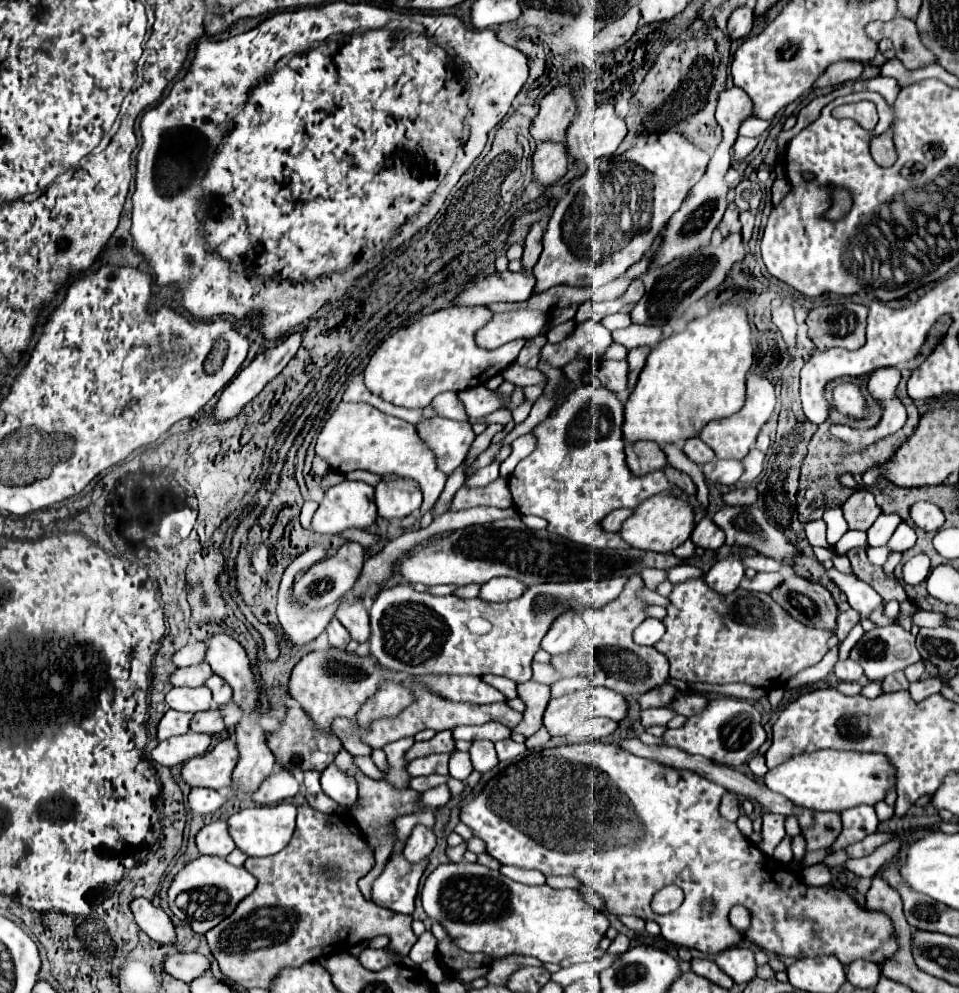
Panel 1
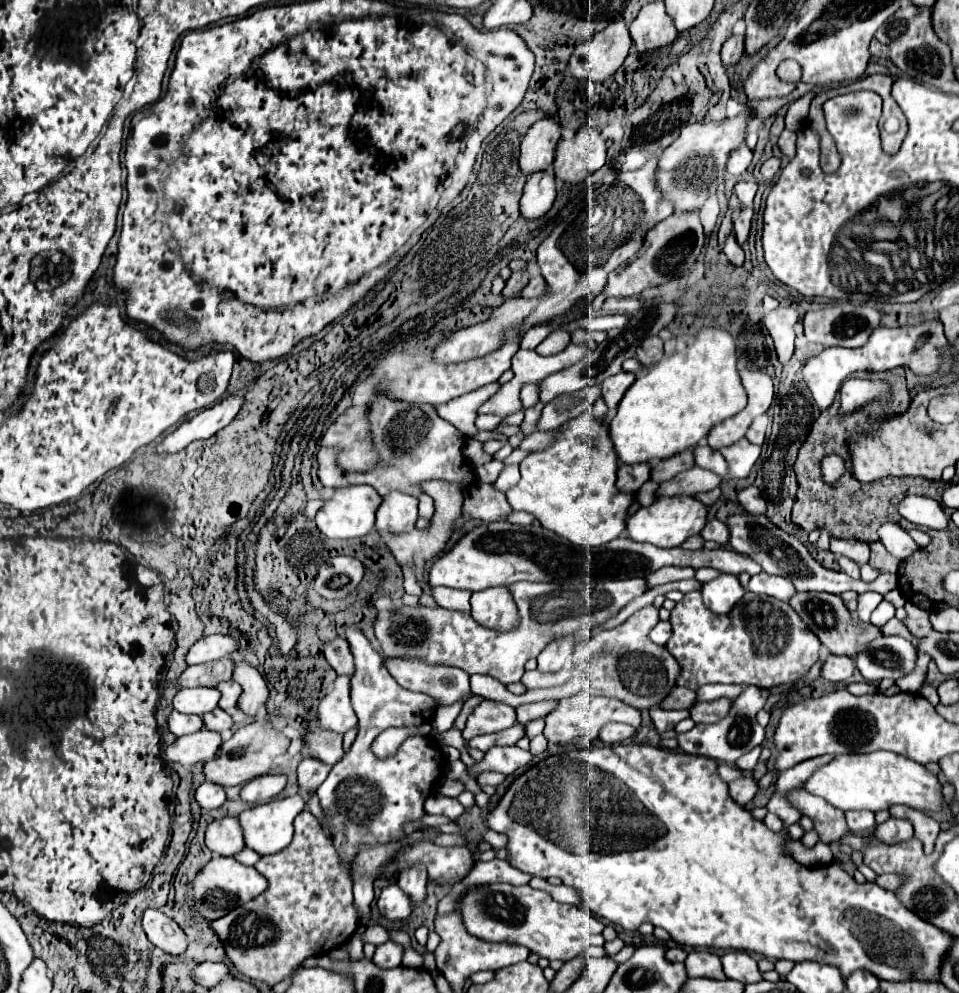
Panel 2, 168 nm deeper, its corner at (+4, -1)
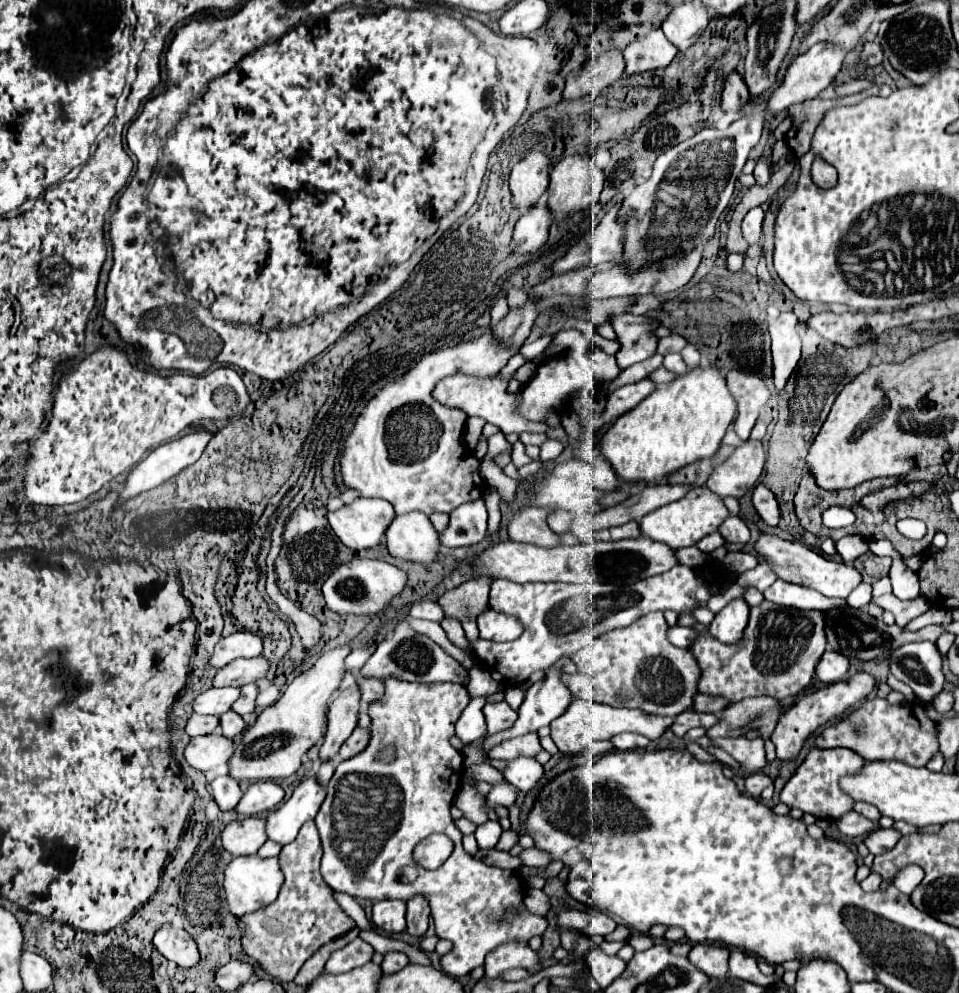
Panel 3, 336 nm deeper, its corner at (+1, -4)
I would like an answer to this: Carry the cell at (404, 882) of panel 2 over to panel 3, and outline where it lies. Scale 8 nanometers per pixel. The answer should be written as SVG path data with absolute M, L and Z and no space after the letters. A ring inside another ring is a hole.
M415 895L415 897L411 897L411 901L407 901L407 931L409 931L409 935L423 937L423 933L427 931L427 925L429 925L429 917L431 917L431 907L425 897Z

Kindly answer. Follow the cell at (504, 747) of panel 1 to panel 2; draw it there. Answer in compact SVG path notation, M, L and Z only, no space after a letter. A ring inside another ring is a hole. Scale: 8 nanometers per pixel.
M494 746L486 752L484 760L468 768L470 778L478 778L480 772L500 772L504 776L514 774L518 768L528 766L534 760L534 756L526 750L520 750L518 746Z

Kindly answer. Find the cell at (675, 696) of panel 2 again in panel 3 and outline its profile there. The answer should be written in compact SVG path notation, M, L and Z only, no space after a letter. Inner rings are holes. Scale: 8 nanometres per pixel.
M697 693L693 697L693 711L703 711L703 713L715 713L719 715L721 709L725 709L727 705L727 699L721 699L721 697L711 697L711 695L703 695L703 693Z

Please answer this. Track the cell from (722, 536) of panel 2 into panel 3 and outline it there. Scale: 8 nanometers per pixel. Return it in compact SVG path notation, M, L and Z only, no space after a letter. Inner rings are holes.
M729 515L717 529L727 543L749 543L749 529L743 519L737 515Z

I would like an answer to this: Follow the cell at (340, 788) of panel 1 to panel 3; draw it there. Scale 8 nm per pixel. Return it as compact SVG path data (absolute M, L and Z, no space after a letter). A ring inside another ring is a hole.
M393 677L383 679L383 683L385 683L385 693L381 695L381 699L369 703L371 739L367 747L359 755L339 763L327 785L327 797L315 817L323 845L321 875L331 889L347 893L351 897L363 897L373 901L379 899L407 901L417 893L427 897L437 937L449 939L453 943L453 949L441 957L441 967L451 977L463 977L469 975L475 967L481 967L485 963L485 957L499 945L529 943L531 937L543 935L543 931L547 929L547 919L527 913L527 917L519 917L519 921L511 921L511 925L499 925L495 921L495 917L503 913L503 909L509 909L511 905L523 909L525 883L517 871L489 867L483 861L477 861L469 853L465 853L461 845L461 831L453 825L453 819L449 815L455 791L461 785L461 771L463 771L463 757L449 743L449 737L455 733L455 723L461 711L471 701L467 697L465 687L447 683L419 685L419 683L405 683ZM381 743L397 745L397 759L393 763L377 761L377 751L381 749ZM431 833L445 833L455 843L451 857L437 871L427 871L413 859L415 845Z

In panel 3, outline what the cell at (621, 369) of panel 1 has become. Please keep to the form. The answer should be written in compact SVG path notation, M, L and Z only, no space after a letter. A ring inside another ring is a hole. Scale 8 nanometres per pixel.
M643 379L631 385L623 385L617 387L613 393L609 393L607 403L605 403L605 419L607 421L615 421L619 415L627 413L629 409L633 409L643 397L647 397L647 393L651 393L651 389L655 389L657 385L651 379Z

